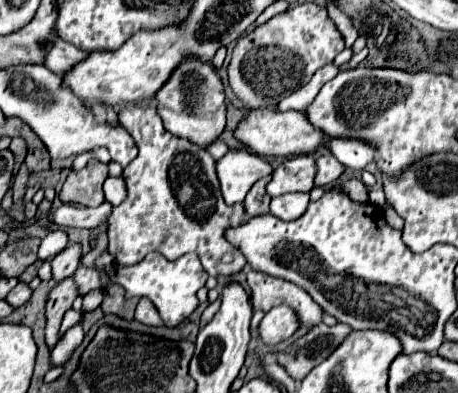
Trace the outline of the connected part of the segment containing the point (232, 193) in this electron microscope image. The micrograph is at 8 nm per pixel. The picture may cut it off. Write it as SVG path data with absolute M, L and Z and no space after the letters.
M229 148L227 154L217 160L215 168L227 204L243 202L253 182L273 172L265 158L249 152L247 148Z

